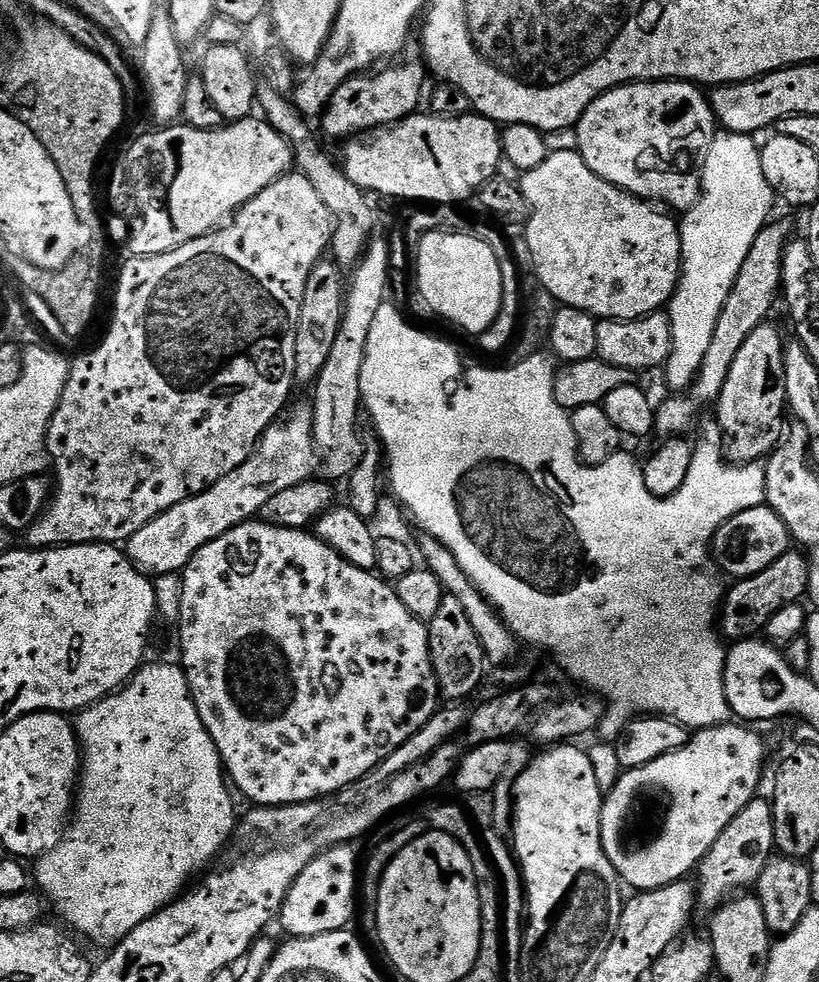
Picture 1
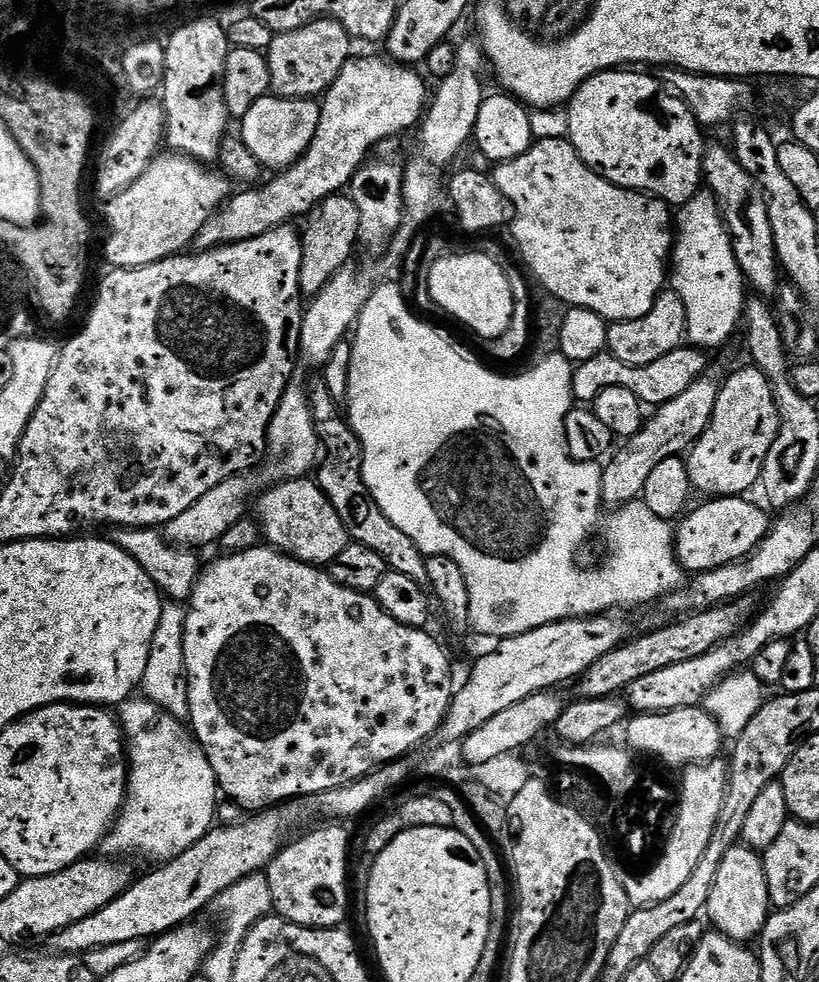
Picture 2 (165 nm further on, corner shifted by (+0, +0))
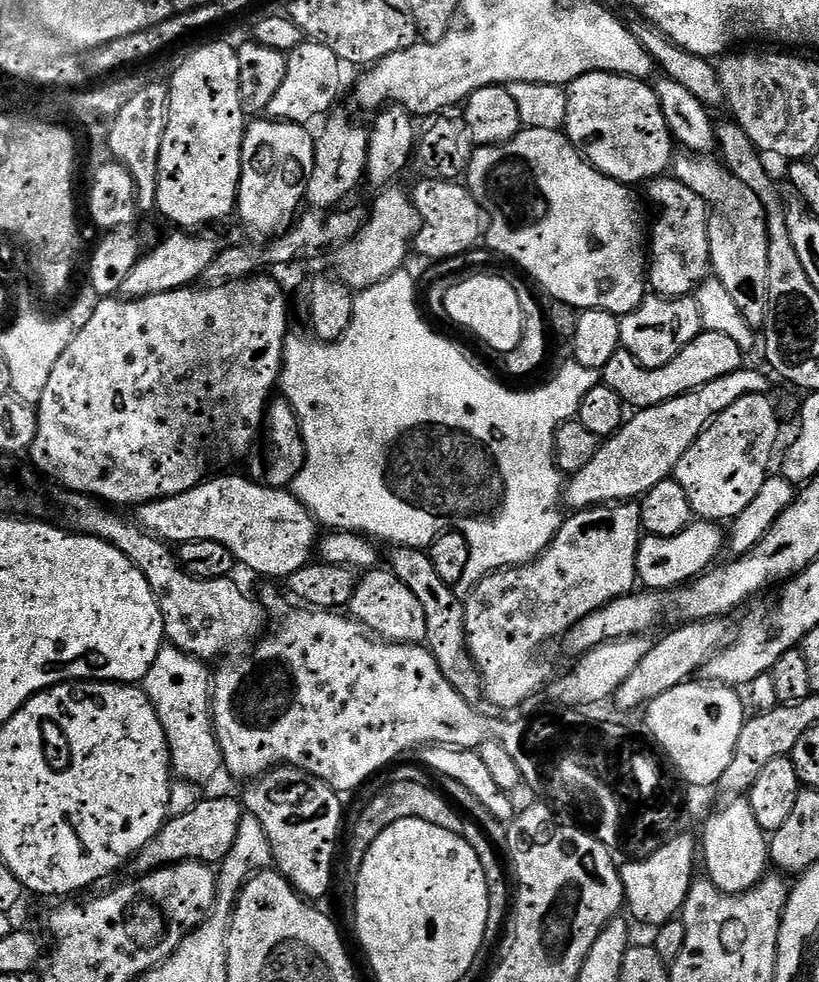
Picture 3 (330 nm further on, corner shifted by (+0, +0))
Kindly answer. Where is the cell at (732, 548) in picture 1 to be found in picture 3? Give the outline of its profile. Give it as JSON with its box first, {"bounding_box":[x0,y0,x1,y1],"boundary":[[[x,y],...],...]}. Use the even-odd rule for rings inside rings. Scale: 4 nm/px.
{"bounding_box":[636,522,726,590],"boundary":[[[693,522],[688,525],[682,534],[673,536],[645,535],[638,546],[638,558],[636,559],[636,574],[639,583],[648,590],[665,590],[664,588],[679,589],[689,582],[705,575],[717,563],[716,555],[726,548],[726,532],[716,522]]]}

